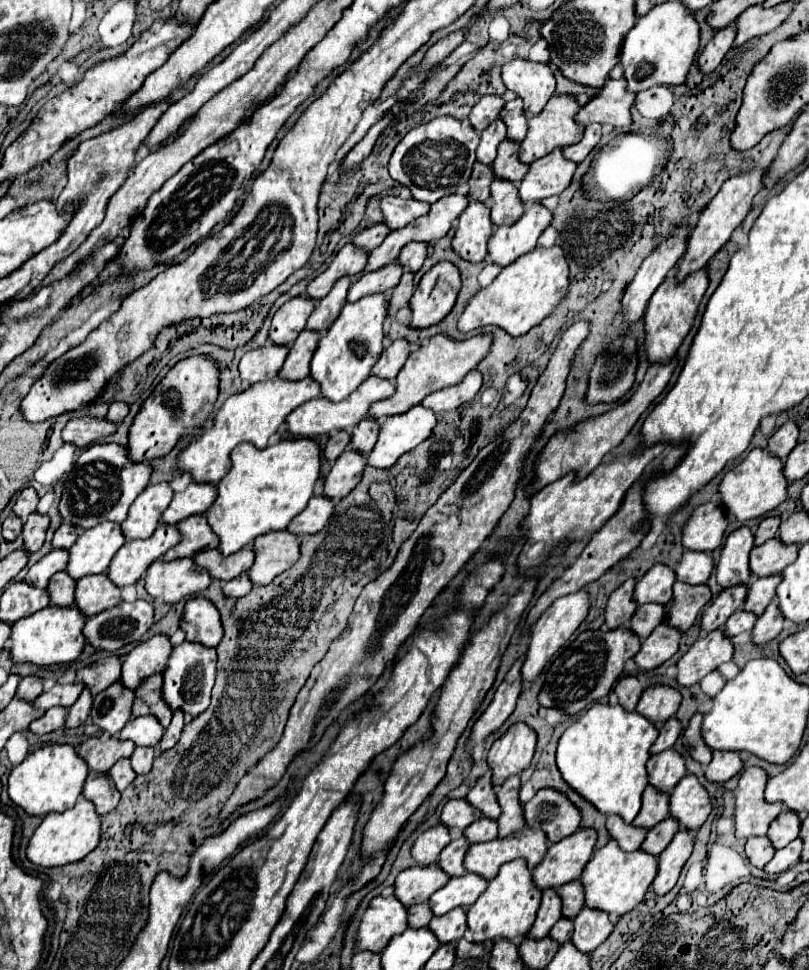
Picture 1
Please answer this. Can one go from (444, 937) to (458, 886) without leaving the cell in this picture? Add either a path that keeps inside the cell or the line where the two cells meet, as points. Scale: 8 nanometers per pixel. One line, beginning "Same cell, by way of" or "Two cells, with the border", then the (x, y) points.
Two cells, with the border (434, 916), (445, 915), (445, 913), (448, 913), (449, 911), (451, 911), (451, 909), (454, 909), (455, 907), (466, 908)

